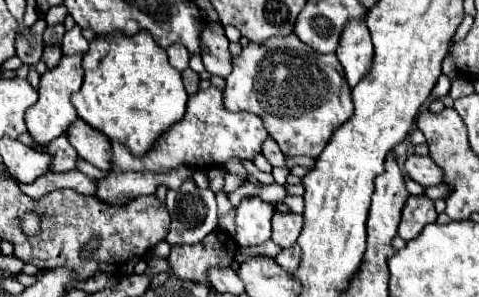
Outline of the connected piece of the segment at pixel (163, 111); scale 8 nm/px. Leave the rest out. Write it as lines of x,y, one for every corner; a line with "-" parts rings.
147,31
131,37
121,33
95,37
83,55
83,69
83,87
71,97
77,115
109,139
121,141
137,157
145,155
155,139
185,113
187,93
181,73
169,65
167,51

